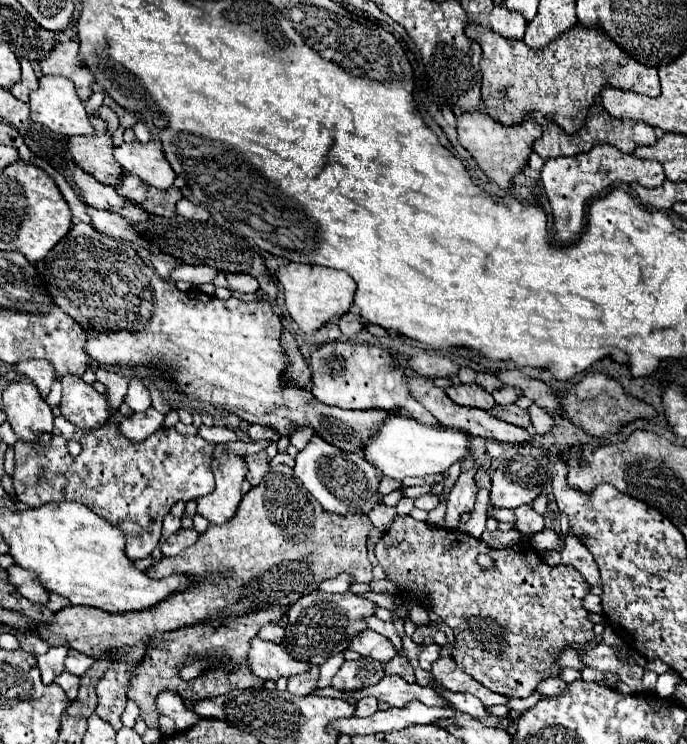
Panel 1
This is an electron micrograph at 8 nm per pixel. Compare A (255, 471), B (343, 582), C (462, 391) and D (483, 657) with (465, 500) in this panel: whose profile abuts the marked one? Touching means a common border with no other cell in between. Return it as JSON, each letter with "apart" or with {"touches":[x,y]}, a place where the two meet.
{"A":"apart","B":"apart","C":"apart","D":{"touches":[449,529]}}

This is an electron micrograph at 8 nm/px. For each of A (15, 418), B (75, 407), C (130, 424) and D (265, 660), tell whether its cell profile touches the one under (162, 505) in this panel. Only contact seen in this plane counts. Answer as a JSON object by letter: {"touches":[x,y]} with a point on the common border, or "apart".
{"A":{"touches":[31,443]},"B":{"touches":[81,429]},"C":{"touches":[135,440]},"D":"apart"}

